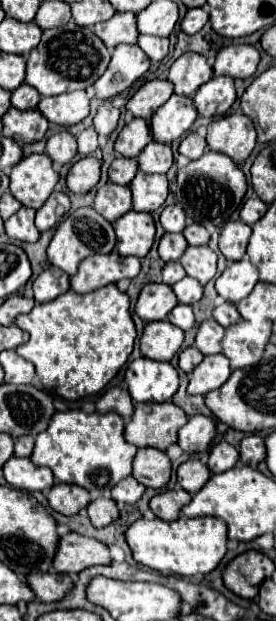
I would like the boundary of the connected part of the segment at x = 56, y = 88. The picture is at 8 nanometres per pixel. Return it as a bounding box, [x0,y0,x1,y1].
[25,21,111,97]

